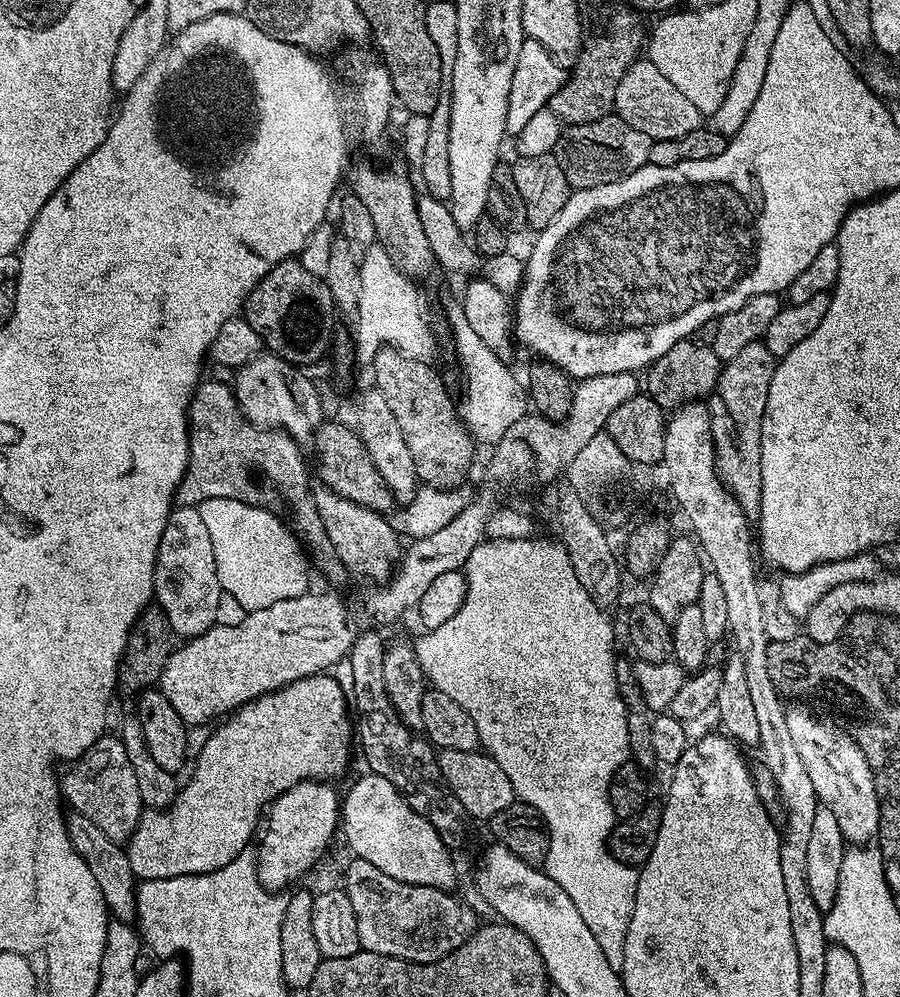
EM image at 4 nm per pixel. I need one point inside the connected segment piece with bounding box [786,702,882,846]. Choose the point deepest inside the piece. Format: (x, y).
(844, 782)

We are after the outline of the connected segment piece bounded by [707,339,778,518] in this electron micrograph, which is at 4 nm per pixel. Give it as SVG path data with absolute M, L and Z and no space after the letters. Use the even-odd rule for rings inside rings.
M763 339L750 342L739 352L738 358L730 358L721 367L716 388L707 401L712 441L716 447L716 473L748 518L760 511L760 435L766 394L770 394L770 378L774 378L777 363L778 357L770 354Z

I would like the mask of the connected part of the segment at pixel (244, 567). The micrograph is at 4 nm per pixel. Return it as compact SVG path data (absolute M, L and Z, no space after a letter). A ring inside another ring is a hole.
M210 498L199 507L202 522L210 534L210 546L214 546L214 562L221 589L233 595L247 613L274 606L274 602L286 598L298 598L309 591L309 565L306 560L304 565L300 557L302 550L297 539L266 509L254 505L247 500Z

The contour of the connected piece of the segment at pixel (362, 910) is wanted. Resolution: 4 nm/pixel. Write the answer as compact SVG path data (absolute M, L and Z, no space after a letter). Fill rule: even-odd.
M359 858L349 861L344 868L342 887L354 908L363 951L431 964L462 946L476 931L475 914L458 897L451 896L451 891L390 878L390 874L382 874L382 870Z

